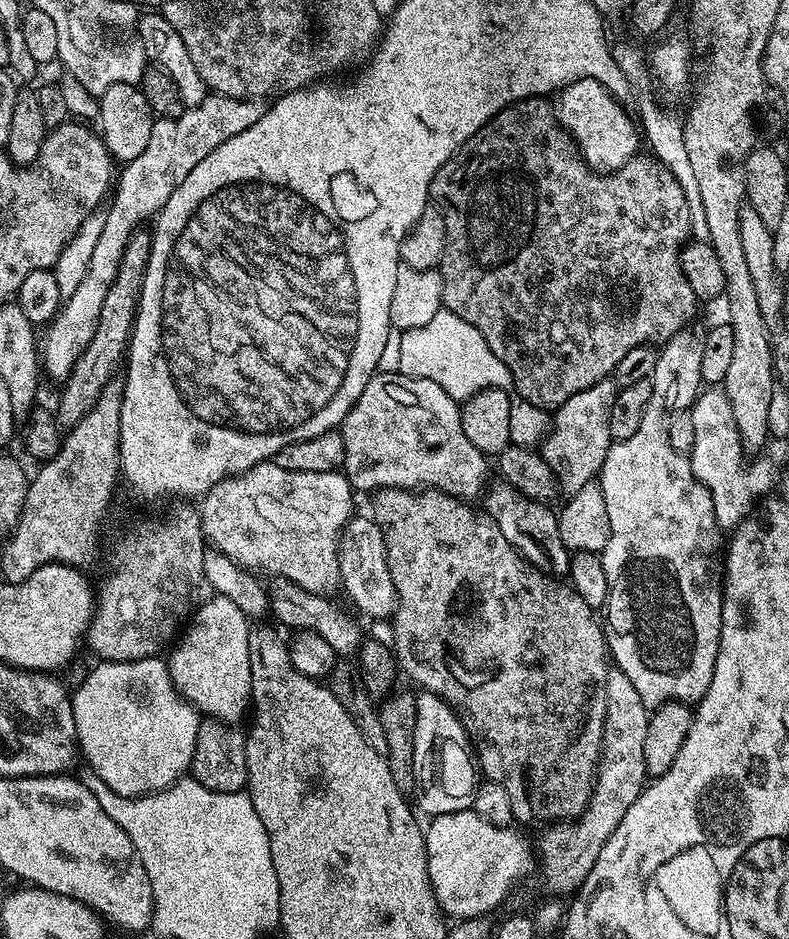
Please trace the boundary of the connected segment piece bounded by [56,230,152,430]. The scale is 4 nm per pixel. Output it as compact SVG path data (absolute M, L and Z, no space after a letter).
M138 230L132 235L132 241L122 254L116 280L108 285L106 302L102 302L102 314L90 346L78 358L74 370L63 381L60 401L56 404L56 420L64 430L75 427L76 423L94 406L102 390L117 375L116 367L121 367L128 350L128 341L132 337L132 321L136 315L136 305L140 303L140 287L144 281L144 271L152 249L152 232Z

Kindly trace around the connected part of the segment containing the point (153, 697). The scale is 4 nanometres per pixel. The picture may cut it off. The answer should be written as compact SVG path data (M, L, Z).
M151 656L131 664L100 662L97 665L85 678L84 685L74 692L72 701L76 742L83 763L119 796L148 796L151 792L169 788L192 767L201 717L177 692L163 659Z

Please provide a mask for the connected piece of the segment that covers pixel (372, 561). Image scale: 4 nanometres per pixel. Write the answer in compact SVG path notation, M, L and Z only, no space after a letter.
M353 515L340 536L338 548L340 563L340 583L342 592L352 599L352 604L360 612L380 620L383 616L391 617L396 610L396 591L390 578L390 566L382 530L367 515Z

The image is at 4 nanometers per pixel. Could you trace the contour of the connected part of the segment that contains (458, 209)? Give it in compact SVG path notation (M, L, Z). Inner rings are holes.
M544 102L537 108L524 108L528 106L509 106L502 109L496 117L491 120L490 123L484 127L483 130L476 133L451 160L441 166L438 170L438 174L434 174L432 179L432 185L428 191L431 203L442 214L442 218L446 222L447 238L446 238L446 250L442 254L440 259L440 267L438 269L440 277L442 277L442 286L444 287L444 303L443 307L449 312L458 314L458 318L462 318L462 322L470 322L470 326L474 326L474 330L478 330L478 334L482 334L482 338L486 338L486 342L490 346L490 350L496 357L508 367L510 374L512 375L512 383L515 391L520 391L519 399L526 404L532 404L535 408L543 408L545 410L555 410L563 406L570 398L574 398L574 394L578 394L582 390L586 390L594 386L600 380L609 379L613 375L615 367L618 366L623 356L631 350L631 348L643 345L646 340L644 339L644 332L673 332L676 335L679 332L685 331L689 327L688 324L696 316L696 307L698 307L698 301L694 290L690 290L690 282L686 282L686 278L682 274L680 269L680 253L685 244L689 243L690 233L692 231L692 223L690 222L690 210L688 209L688 203L686 202L686 194L682 194L682 186L678 186L676 179L670 174L670 170L665 167L661 167L659 163L653 162L651 159L640 160L641 158L633 158L625 162L624 165L617 172L609 172L607 174L597 174L588 167L587 164L582 162L582 157L573 141L570 139L567 132L560 127L553 109L544 105ZM619 280L636 280L636 288L640 291L640 301L636 304L636 313L632 316L632 328L627 328L624 324L612 325L612 300L608 295L612 292L612 287L615 286Z

